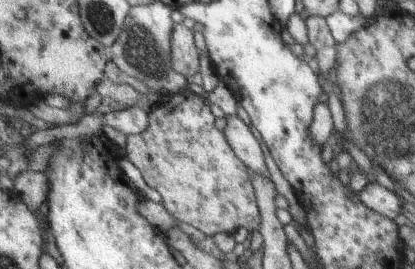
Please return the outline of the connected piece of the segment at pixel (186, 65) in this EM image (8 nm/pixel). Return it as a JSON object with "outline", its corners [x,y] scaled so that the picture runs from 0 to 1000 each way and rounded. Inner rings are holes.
{"outline":[[[439,86],[419,97],[412,164],[417,167],[412,175],[412,253],[446,290],[465,283],[475,268],[475,178],[460,141],[460,119]]]}

